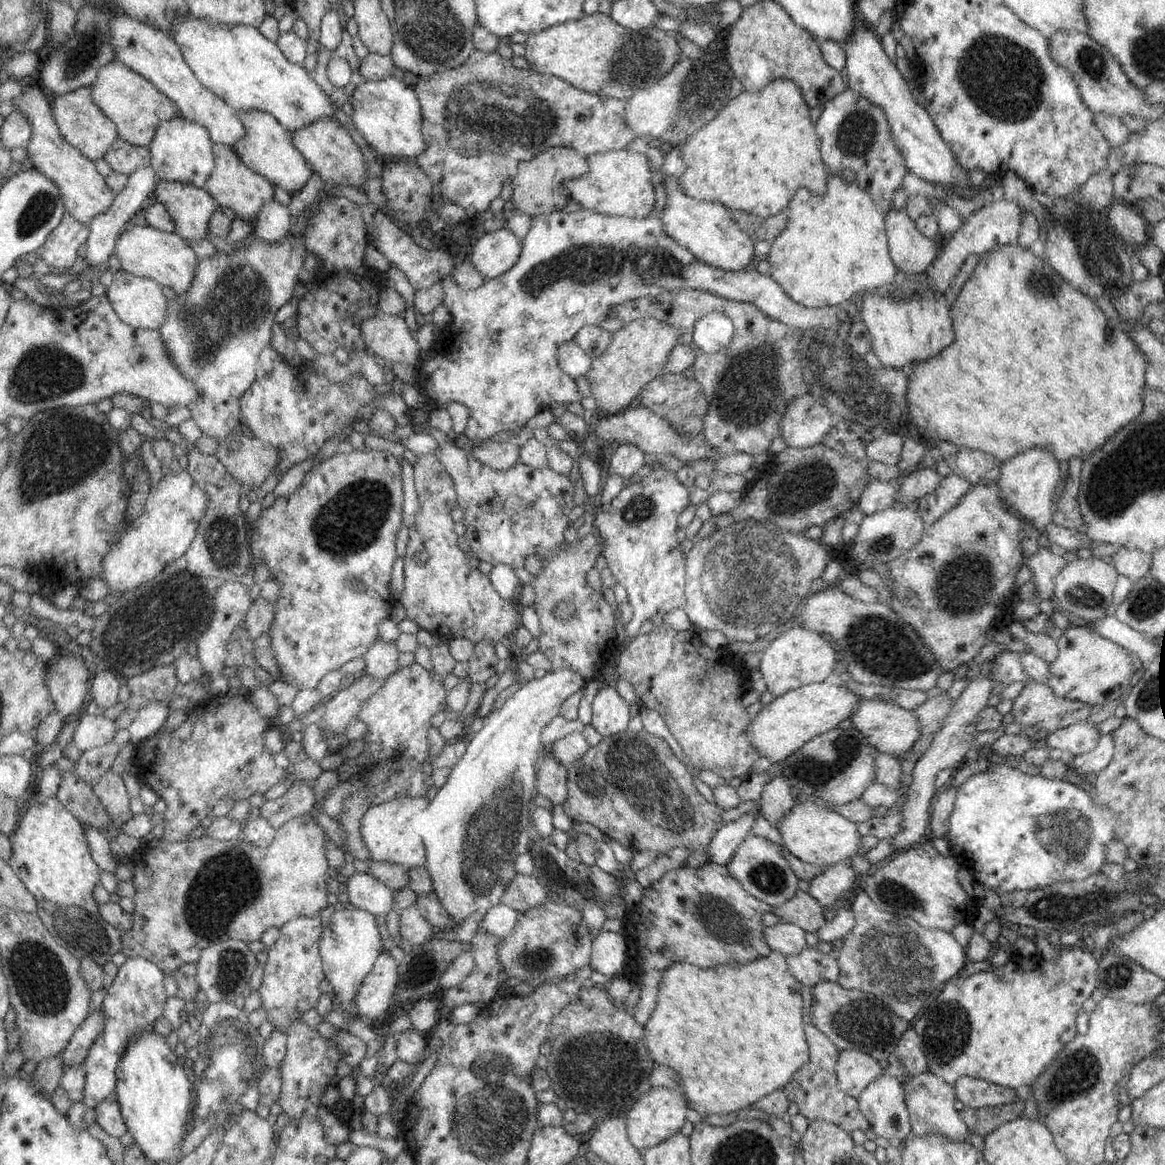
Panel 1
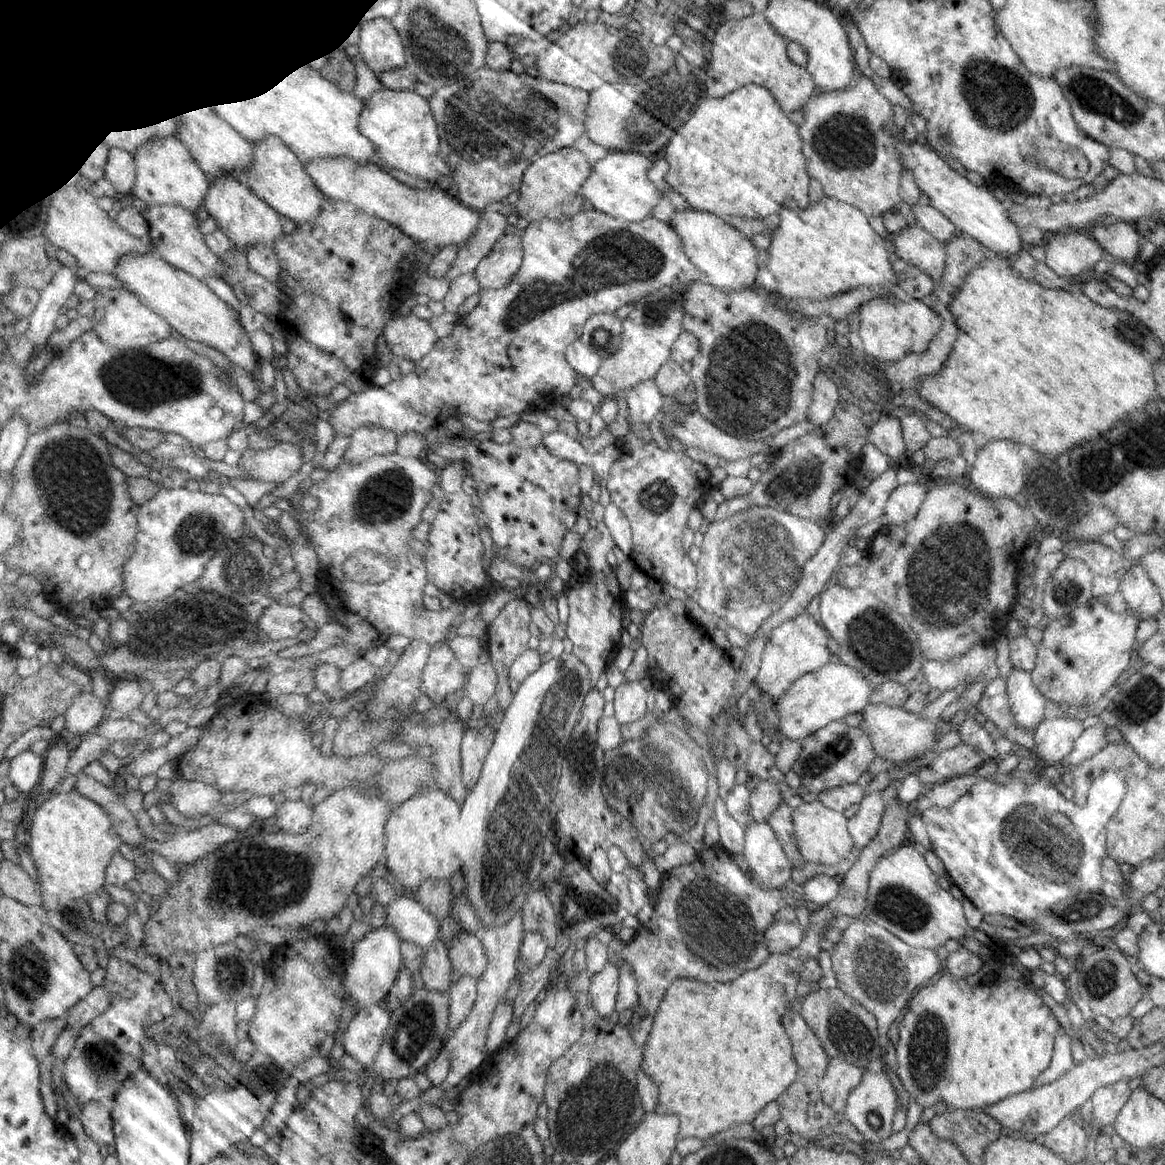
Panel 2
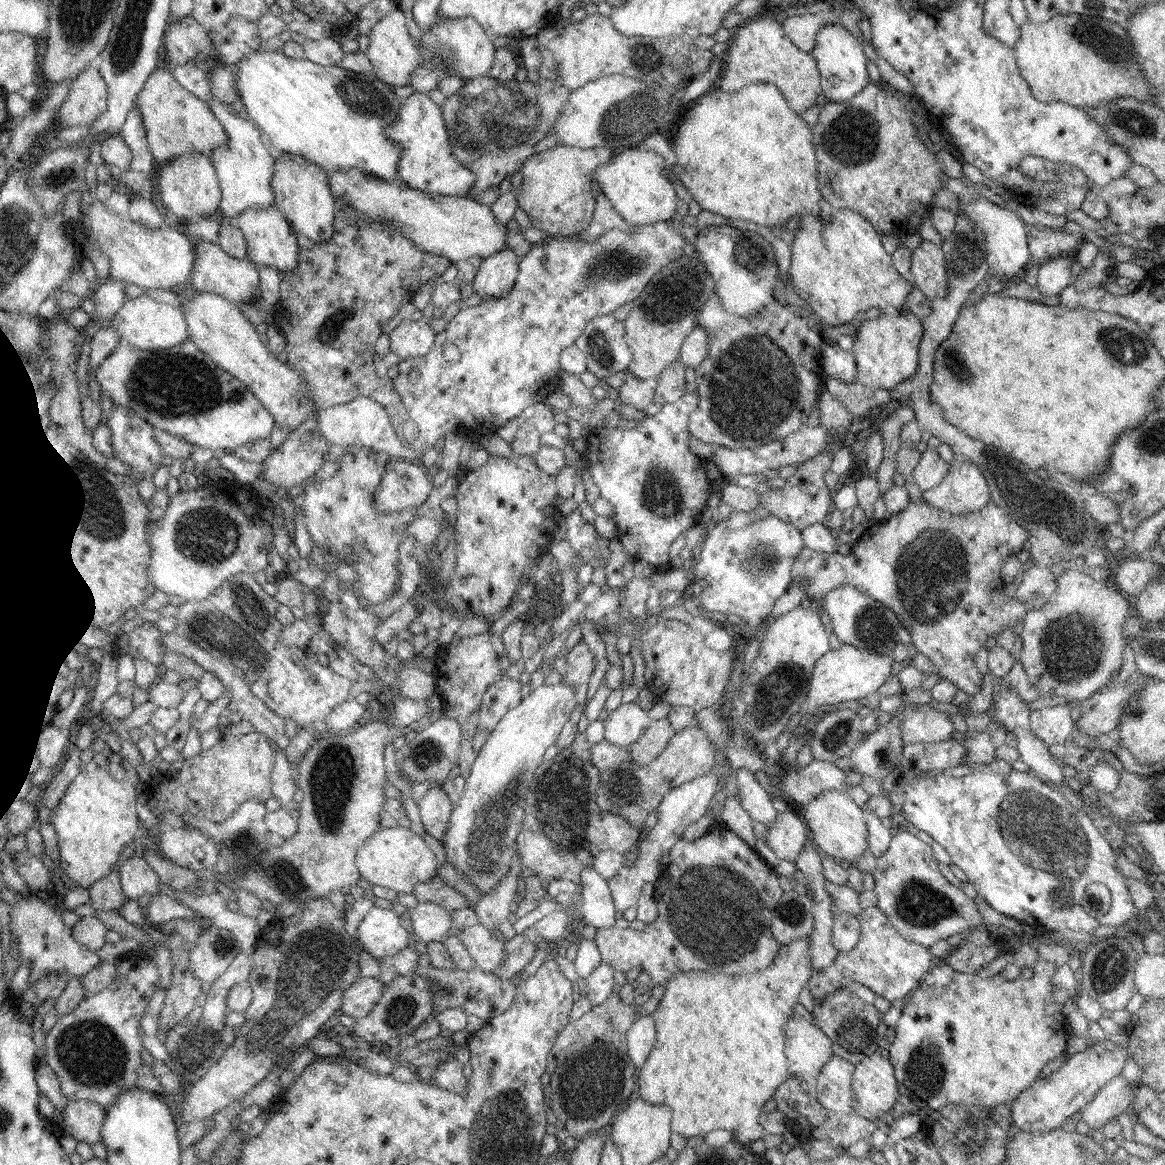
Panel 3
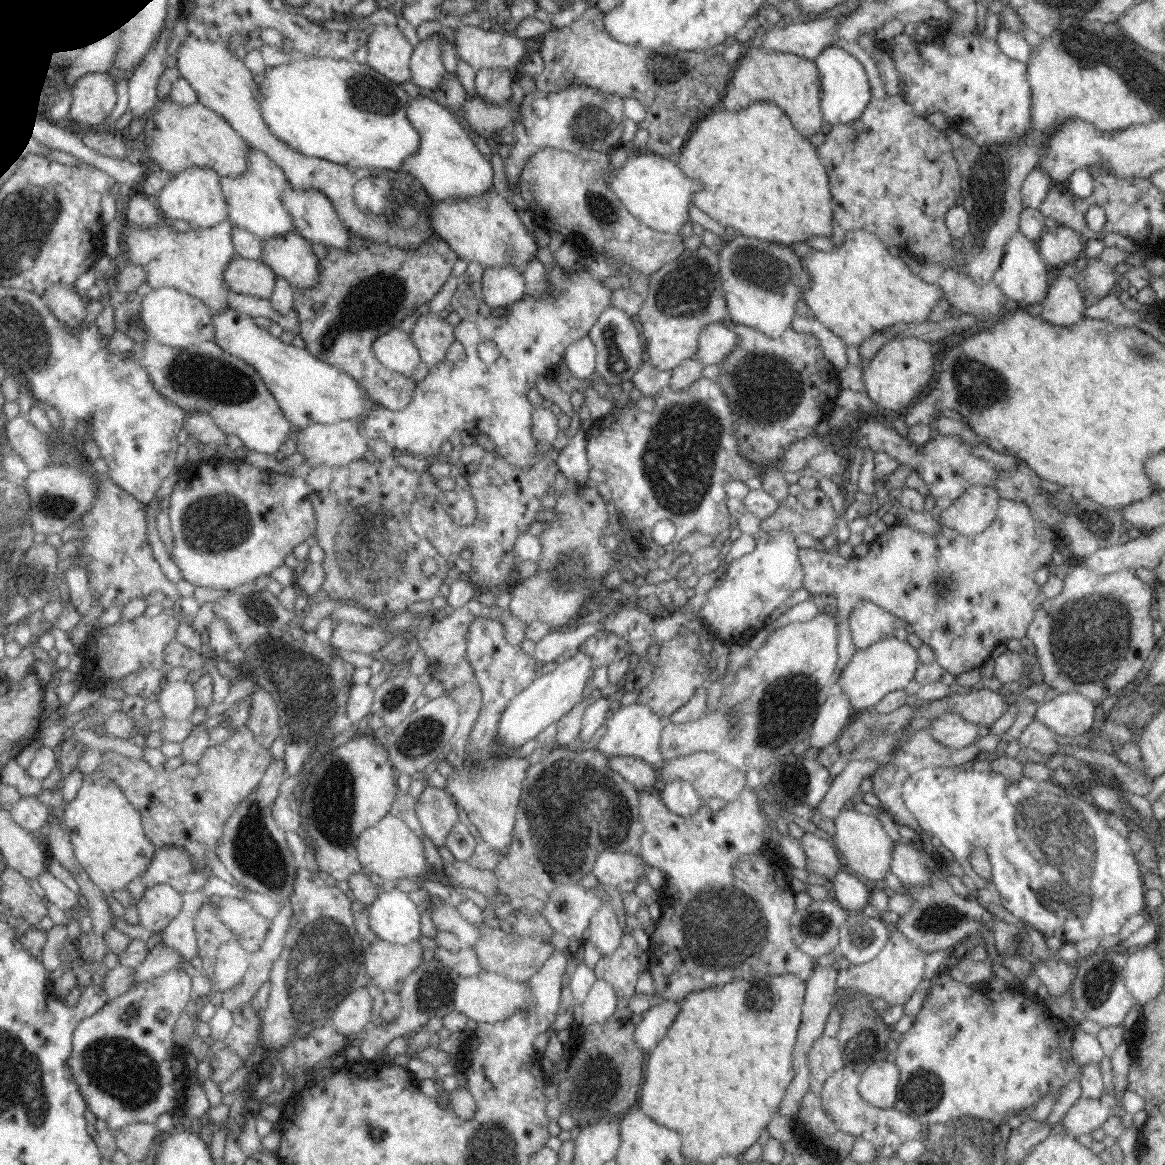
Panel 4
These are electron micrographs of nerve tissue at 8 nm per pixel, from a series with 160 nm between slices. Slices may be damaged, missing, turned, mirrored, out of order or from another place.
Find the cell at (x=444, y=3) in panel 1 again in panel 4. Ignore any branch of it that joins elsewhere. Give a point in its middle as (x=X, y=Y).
(x=480, y=48)

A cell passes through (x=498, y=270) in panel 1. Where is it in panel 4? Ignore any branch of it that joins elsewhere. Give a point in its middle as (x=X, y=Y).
(x=501, y=286)

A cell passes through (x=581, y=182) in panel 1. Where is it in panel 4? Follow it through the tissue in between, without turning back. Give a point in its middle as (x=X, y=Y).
(x=654, y=189)

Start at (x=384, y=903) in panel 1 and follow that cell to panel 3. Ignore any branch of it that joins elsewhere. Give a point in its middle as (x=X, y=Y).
(x=432, y=922)

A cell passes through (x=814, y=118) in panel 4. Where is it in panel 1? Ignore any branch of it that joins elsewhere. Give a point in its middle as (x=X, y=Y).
(x=764, y=45)

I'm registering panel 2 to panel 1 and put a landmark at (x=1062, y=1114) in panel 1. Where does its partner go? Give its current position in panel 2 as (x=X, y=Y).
(x=1049, y=1123)

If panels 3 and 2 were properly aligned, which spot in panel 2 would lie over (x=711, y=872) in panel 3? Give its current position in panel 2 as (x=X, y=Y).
(x=712, y=883)

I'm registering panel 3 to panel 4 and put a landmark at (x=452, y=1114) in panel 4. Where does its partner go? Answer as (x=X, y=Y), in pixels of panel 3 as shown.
(x=460, y=1106)

